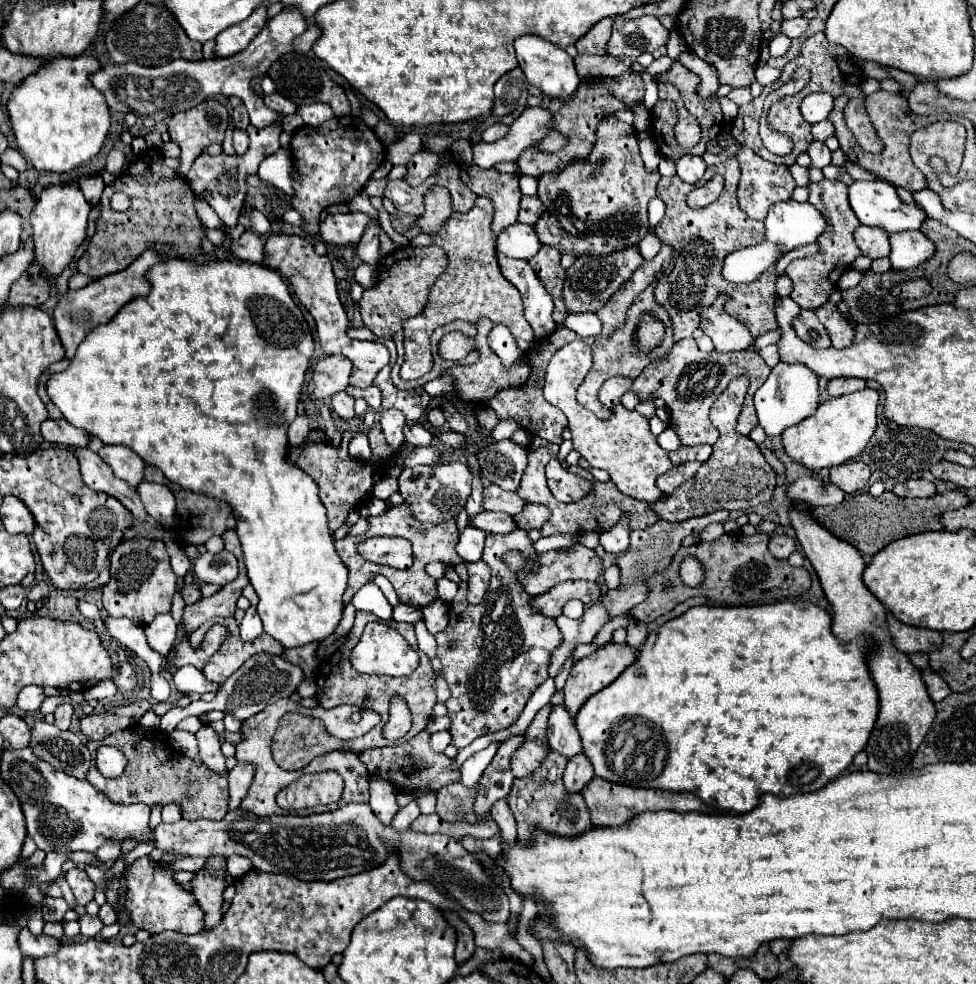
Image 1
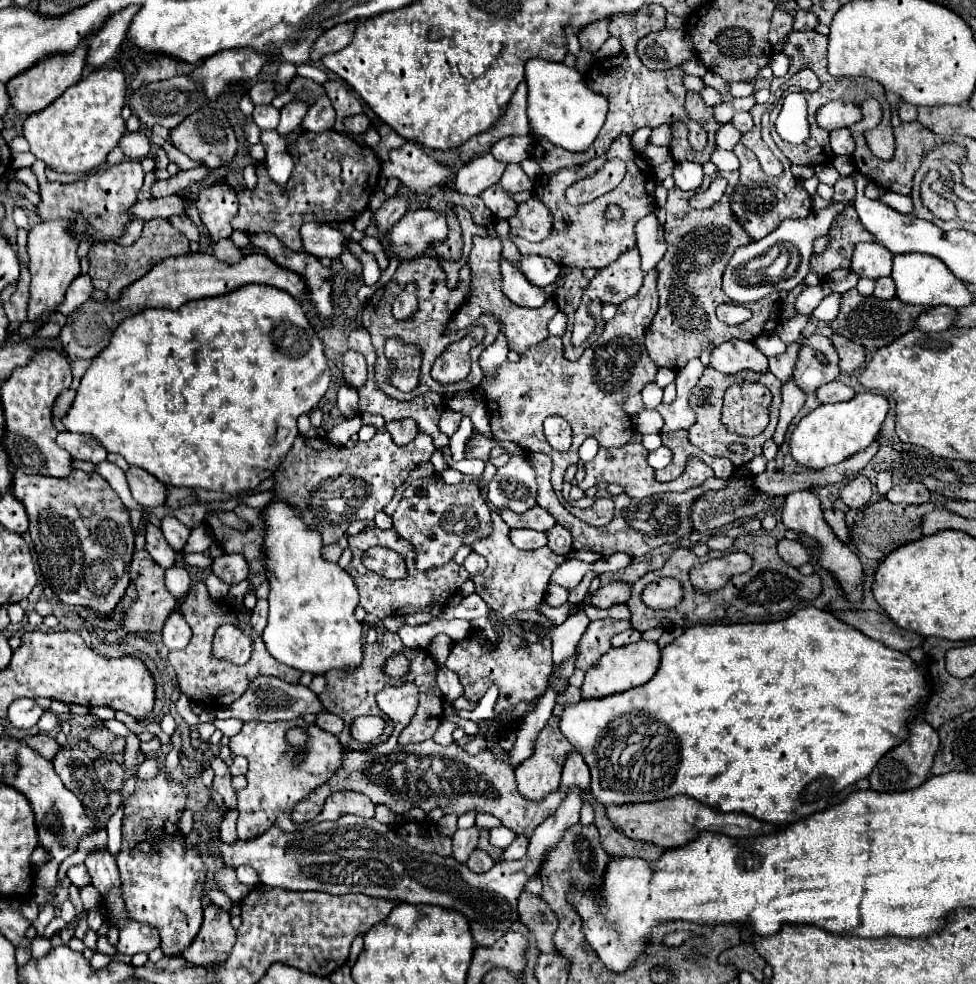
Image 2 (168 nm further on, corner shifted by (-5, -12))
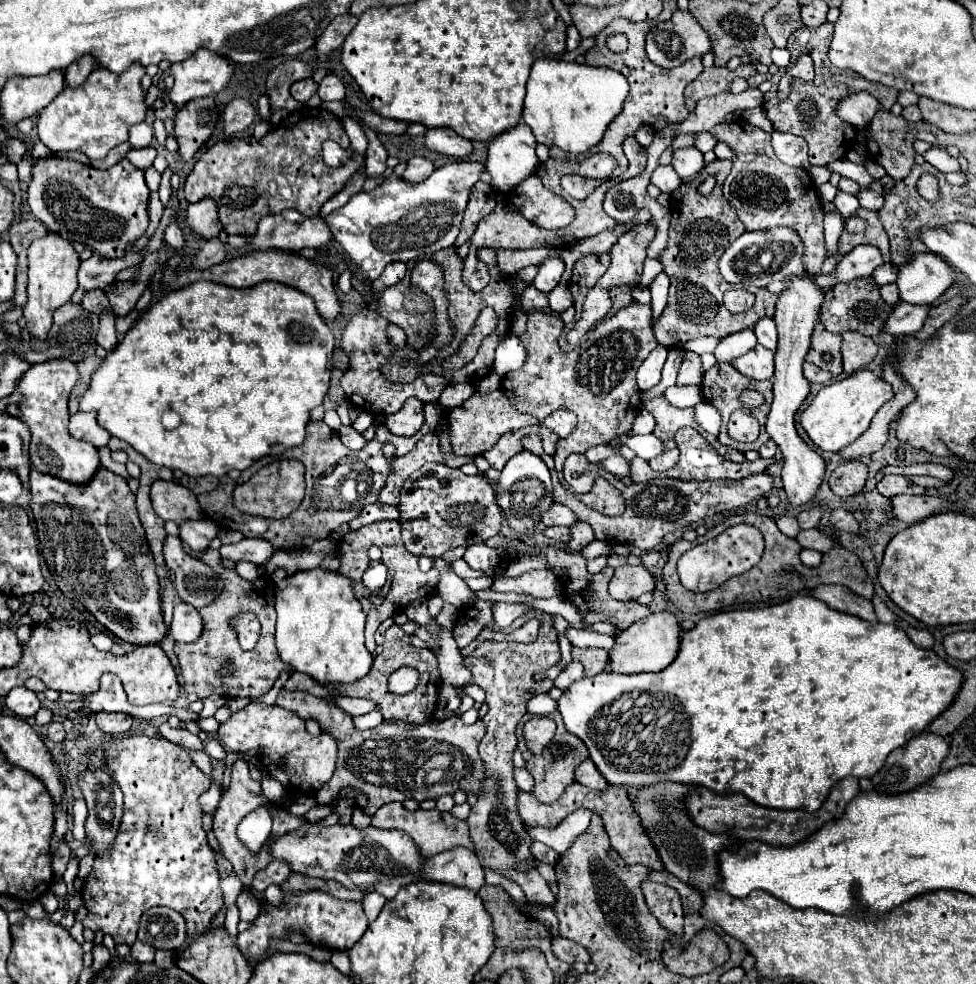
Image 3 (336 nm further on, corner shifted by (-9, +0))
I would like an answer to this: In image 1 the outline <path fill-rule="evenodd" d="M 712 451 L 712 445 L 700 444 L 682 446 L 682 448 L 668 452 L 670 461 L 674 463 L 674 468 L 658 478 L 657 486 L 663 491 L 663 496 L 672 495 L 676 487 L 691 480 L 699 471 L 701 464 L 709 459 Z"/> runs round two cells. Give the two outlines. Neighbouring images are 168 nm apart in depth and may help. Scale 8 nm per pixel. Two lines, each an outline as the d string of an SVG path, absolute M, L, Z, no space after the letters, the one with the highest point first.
M700 444L693 446L682 446L677 450L668 452L669 459L674 466L687 463L688 461L704 463L712 454L713 448L709 444Z
M688 461L671 468L670 472L663 473L657 481L657 486L663 491L663 496L672 495L676 487L679 487L683 482L691 480L699 471L701 464L695 461Z

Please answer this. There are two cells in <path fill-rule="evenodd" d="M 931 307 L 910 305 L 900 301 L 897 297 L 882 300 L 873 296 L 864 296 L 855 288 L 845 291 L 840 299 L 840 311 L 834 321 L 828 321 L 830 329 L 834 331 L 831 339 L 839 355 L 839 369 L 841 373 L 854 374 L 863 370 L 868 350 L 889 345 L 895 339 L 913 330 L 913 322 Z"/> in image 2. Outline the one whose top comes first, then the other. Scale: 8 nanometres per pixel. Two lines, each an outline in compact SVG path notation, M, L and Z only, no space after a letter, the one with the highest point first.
M853 288L842 294L837 317L834 321L827 323L834 334L859 343L865 350L880 350L908 331L913 330L913 322L920 316L920 312L926 312L927 309L931 309L931 307L905 304L897 297L882 300L873 296L864 296Z
M832 335L834 348L839 355L839 369L841 373L854 374L863 370L867 350L862 345L849 341L841 335Z

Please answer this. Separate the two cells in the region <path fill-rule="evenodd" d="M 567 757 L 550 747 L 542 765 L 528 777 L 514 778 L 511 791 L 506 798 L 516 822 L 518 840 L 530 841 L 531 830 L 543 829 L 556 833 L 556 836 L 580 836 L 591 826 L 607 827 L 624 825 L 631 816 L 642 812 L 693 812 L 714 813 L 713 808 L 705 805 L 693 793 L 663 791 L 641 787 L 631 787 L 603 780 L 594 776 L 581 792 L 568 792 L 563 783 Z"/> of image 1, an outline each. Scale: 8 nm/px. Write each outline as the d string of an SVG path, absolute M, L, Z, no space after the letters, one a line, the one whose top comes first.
M549 747L543 764L538 769L528 777L514 778L506 801L515 818L519 841L530 841L531 830L534 828L563 837L580 836L591 828L590 814L582 795L580 792L568 792L563 783L567 760L567 757Z
M596 776L581 790L580 795L582 795L585 804L587 804L592 826L596 827L624 825L626 821L630 820L631 816L642 812L700 811L703 813L714 813L713 808L705 805L693 793L674 793L674 791L631 787L603 780L603 778Z

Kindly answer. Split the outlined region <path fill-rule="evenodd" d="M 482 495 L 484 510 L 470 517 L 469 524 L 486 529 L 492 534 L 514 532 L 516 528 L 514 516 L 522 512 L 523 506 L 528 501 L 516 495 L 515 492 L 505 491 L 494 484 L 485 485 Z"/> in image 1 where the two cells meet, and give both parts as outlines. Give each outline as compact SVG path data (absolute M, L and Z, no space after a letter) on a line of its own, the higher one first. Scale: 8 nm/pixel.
M494 484L485 485L482 495L484 510L508 513L511 516L522 512L523 506L528 502L515 492L505 491Z
M483 510L482 513L475 514L468 520L470 525L486 529L488 533L492 534L510 533L514 532L516 528L514 516L503 512Z

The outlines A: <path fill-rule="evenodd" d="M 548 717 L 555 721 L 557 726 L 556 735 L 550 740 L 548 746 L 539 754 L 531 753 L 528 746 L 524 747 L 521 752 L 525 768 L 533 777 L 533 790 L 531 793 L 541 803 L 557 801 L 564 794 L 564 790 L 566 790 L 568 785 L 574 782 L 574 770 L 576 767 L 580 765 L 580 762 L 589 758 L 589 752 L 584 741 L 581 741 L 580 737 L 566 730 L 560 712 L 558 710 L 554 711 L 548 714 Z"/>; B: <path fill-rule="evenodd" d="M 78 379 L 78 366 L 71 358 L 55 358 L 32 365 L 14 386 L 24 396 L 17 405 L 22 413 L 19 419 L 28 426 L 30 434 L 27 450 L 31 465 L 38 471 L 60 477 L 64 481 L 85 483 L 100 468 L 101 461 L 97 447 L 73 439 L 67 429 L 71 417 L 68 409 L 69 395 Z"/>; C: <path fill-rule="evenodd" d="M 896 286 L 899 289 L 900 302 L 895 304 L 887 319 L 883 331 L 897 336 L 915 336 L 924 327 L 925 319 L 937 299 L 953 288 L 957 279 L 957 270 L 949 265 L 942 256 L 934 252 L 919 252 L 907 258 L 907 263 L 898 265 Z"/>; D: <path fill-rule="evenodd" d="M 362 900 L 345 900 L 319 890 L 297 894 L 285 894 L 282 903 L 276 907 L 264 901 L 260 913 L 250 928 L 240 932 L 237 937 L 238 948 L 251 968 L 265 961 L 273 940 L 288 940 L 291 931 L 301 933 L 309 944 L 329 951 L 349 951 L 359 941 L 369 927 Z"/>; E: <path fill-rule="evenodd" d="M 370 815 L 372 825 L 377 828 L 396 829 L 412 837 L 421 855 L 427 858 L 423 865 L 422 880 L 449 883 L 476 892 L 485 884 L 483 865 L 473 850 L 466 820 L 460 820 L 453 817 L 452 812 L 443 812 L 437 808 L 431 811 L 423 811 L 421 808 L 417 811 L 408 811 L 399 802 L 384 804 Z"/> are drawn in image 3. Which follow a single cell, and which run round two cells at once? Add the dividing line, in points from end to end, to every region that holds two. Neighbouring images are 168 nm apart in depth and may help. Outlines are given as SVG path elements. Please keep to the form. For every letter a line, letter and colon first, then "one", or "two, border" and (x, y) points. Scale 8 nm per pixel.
A: one
B: one
C: two, border (900, 301), (913, 304), (932, 304)
D: one
E: two, border (472, 849), (468, 846), (456, 845), (427, 858)

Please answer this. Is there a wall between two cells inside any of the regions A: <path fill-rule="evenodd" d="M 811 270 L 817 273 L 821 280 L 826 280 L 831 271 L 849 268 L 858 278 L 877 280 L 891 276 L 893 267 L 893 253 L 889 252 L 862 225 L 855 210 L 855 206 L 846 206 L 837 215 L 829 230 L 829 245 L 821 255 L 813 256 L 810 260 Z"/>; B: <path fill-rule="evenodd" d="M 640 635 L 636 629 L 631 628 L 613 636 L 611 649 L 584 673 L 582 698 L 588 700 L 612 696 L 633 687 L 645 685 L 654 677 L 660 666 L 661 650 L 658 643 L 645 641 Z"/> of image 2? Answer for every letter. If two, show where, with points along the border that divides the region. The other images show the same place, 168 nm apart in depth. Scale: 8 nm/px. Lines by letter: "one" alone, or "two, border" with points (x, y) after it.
A: two, border (876, 242), (859, 242), (853, 249), (849, 267)
B: two, border (640, 639), (623, 646), (613, 646), (611, 648)

